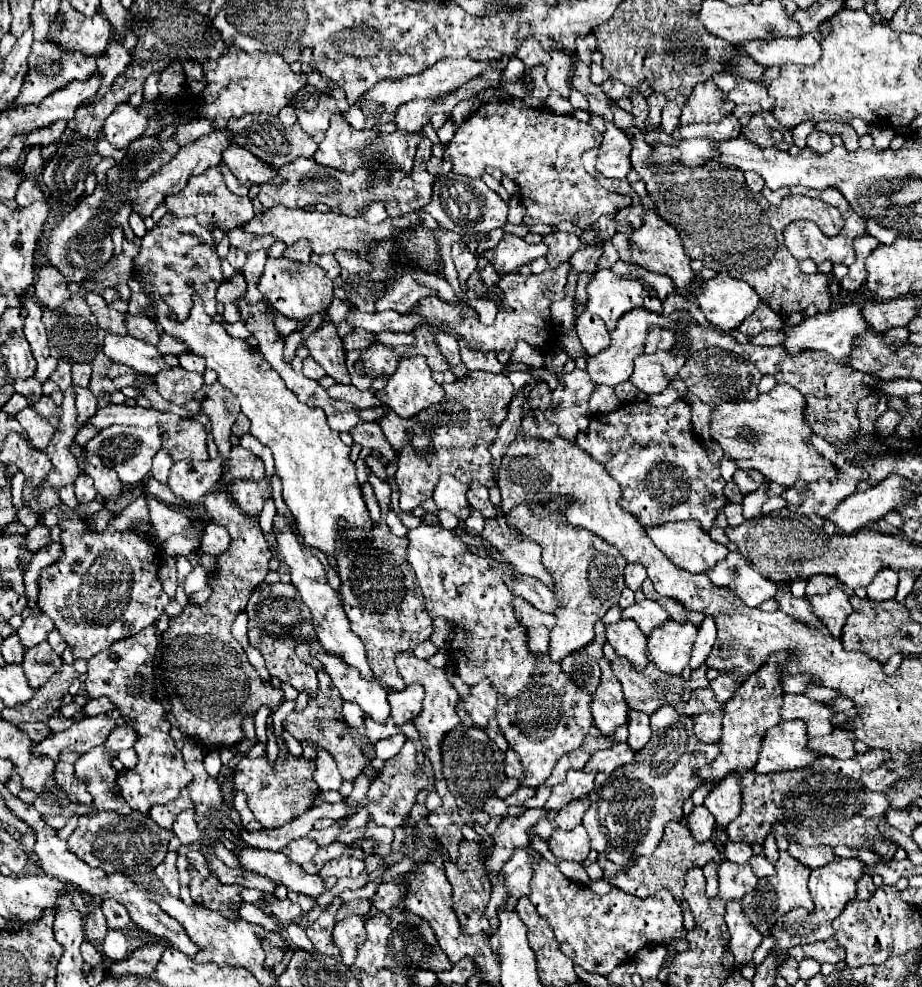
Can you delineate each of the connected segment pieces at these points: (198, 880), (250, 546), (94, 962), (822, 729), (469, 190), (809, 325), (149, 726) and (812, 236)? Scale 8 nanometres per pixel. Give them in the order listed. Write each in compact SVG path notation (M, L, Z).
M191 865L189 867L191 873L191 883L189 883L189 891L191 897L195 899L195 903L201 903L203 907L211 909L211 911L219 911L223 915L227 915L227 919L237 921L239 917L239 907L245 903L241 899L241 885L225 885L219 883L219 879L215 875L203 877L199 875L199 871Z
M225 487L205 495L205 511L211 523L223 525L229 531L231 547L217 557L217 585L209 601L201 607L185 605L183 613L169 621L169 629L163 633L161 659L167 693L177 693L181 699L181 705L171 707L181 731L197 739L205 749L221 749L243 739L241 719L245 713L255 713L261 705L279 705L283 691L259 679L241 645L231 635L237 613L245 609L253 587L263 583L269 571L273 549L265 541L257 519L243 515Z
M84 940L80 946L83 960L91 967L96 967L103 962L101 953L89 941Z
M783 695L785 703L781 707L781 719L793 721L803 719L807 723L807 731L811 737L827 735L833 731L833 707L821 701L813 701L807 695Z
M447 173L439 175L433 183L433 197L423 207L443 229L451 229L461 235L473 235L479 231L493 231L497 227L503 227L507 221L507 205L501 201L501 197L491 191L481 179L463 179L461 175Z
M849 303L829 313L815 313L811 317L805 317L801 325L789 327L785 333L787 335L785 347L791 353L799 353L803 349L817 349L817 351L827 351L835 359L845 359L849 357L851 347L857 343L857 339L861 339L867 331L871 331L871 327L865 323L863 303Z
M151 625L129 639L121 639L103 651L103 655L95 655L95 659L87 661L87 679L85 691L89 699L107 697L127 719L137 733L137 741L133 745L139 761L133 769L121 769L117 777L117 785L121 795L125 795L131 809L147 815L153 803L169 803L179 797L181 789L191 781L191 771L187 771L181 751L175 747L175 739L171 737L171 721L165 717L165 707L155 699L155 653L159 645L157 627Z
M825 189L825 191L821 191L819 193L819 199L821 201L825 201L825 203L831 203L833 207L837 207L839 209L839 213L841 213L841 217L843 217L843 221L845 221L845 227L841 229L841 233L839 235L835 235L835 237L827 237L824 235L818 226L809 220L797 220L791 222L784 230L784 242L791 251L791 255L795 257L795 259L813 259L817 265L821 265L823 261L831 261L833 265L851 265L853 261L855 261L855 253L853 253L853 241L857 239L857 237L863 237L863 233L867 233L867 229L865 229L865 223L863 223L863 219L859 217L859 215L855 215L855 211L851 209L851 205L845 201L845 197L841 195L841 191L837 191L837 189Z

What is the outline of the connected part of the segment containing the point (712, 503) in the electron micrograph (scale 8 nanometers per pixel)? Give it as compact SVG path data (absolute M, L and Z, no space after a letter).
M679 399L669 407L653 407L647 401L635 401L625 403L619 409L607 413L607 415L595 415L589 423L587 433L577 435L577 443L593 457L597 459L607 473L619 483L623 491L621 505L623 509L637 515L639 523L643 527L659 527L669 521L713 521L719 513L719 509L725 505L727 497L723 493L725 479L719 473L719 467L715 467L701 439L695 435L691 425L691 407L687 401Z

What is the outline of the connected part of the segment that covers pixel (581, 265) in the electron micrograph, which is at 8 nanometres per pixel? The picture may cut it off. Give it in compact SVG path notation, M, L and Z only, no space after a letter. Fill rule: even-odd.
M597 231L597 239L595 243L589 243L585 249L579 249L571 259L571 267L577 271L577 273L595 273L597 269L597 261L601 259L603 255L603 245L601 245L601 239L599 239L599 231Z

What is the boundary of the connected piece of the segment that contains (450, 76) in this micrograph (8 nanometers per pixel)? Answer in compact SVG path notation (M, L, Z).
M469 57L441 59L439 63L435 63L433 67L427 67L427 71L423 71L419 75L407 75L403 79L385 79L383 83L377 83L371 91L367 91L367 95L359 97L359 101L355 105L351 105L353 111L343 113L343 117L357 129L369 129L373 125L389 123L389 121L393 121L399 105L409 103L413 99L435 99L437 95L443 95L447 91L455 91L455 89L463 87L467 81L483 75L489 69L499 71L495 61L475 61L475 59L469 59Z

